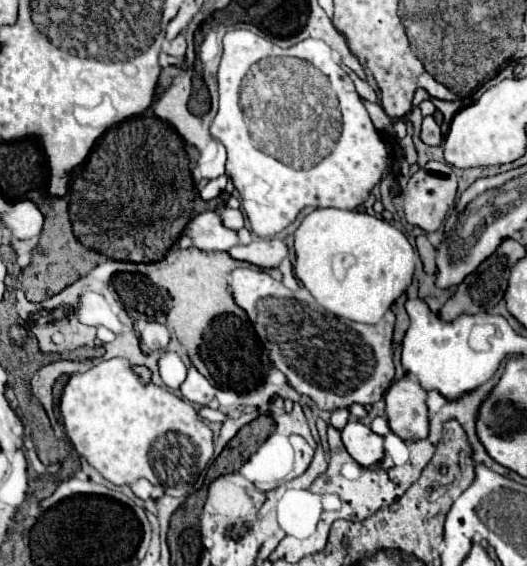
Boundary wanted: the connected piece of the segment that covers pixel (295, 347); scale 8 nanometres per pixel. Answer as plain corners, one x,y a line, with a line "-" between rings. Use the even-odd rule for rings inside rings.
242,266
230,274
230,286
234,290
234,300
240,308
248,312
248,318
258,332
262,344
270,350
272,364
282,370
290,382
290,386
310,396
320,410
336,410
348,408
350,404
374,404
378,402
384,392
388,390
394,378
394,364
392,364
392,328
394,328
394,314
388,312
378,324
358,324
346,318
338,318
332,312
324,310
316,304
312,294
306,288
298,288
296,292
288,290
282,282
274,280
262,268
256,266

